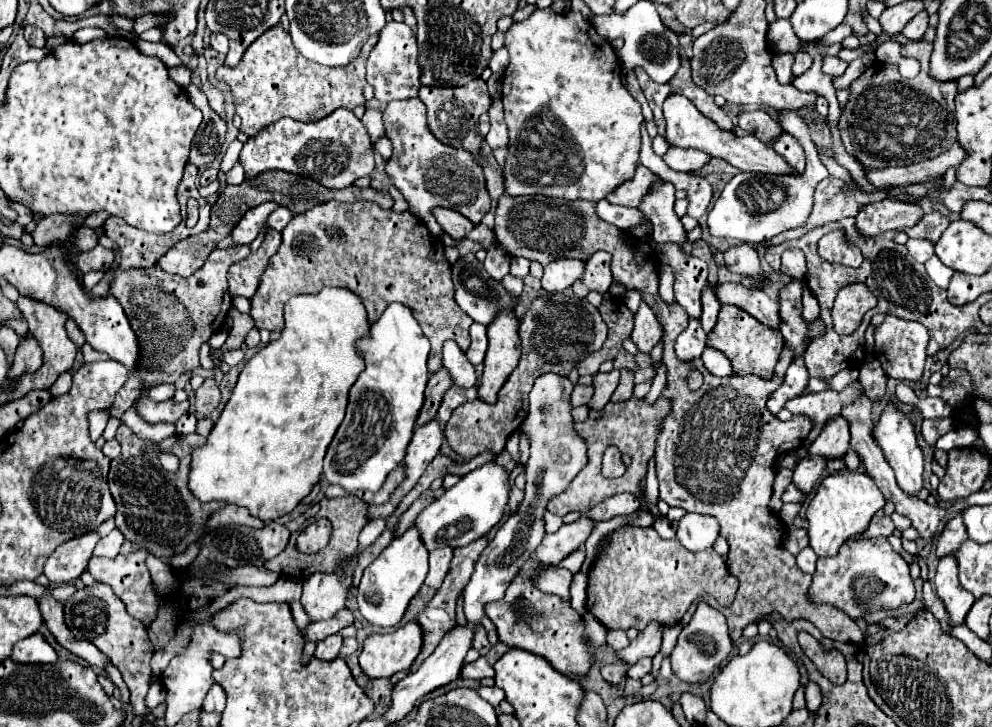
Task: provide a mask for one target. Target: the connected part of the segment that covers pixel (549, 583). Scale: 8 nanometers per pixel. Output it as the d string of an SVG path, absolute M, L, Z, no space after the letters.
M540 566L536 568L532 582L548 594L556 594L562 600L570 602L570 586L572 586L572 578L574 574L566 568L560 566Z

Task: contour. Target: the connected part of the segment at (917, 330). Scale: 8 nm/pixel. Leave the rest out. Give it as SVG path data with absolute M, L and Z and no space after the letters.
M886 316L886 320L876 326L876 356L884 366L884 372L890 378L898 378L898 380L912 380L918 382L922 378L924 372L924 362L926 362L926 346L928 346L928 328L924 328L918 322L910 322L910 320L902 320L896 316Z

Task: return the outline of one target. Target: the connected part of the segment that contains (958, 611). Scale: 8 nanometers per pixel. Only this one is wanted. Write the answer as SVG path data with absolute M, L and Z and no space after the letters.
M956 556L940 558L936 578L934 578L934 588L942 598L946 610L950 612L952 622L962 624L976 598L970 592L964 592L964 588L960 588L960 582L956 580L956 576L958 576Z

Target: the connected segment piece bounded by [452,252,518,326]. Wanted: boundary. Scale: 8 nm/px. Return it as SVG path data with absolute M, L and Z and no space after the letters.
M472 252L460 256L458 262L452 264L452 280L456 302L478 324L488 326L498 310L514 308L518 302L508 296L500 282L494 282L484 272L482 262Z

